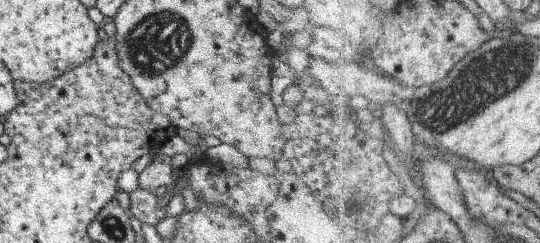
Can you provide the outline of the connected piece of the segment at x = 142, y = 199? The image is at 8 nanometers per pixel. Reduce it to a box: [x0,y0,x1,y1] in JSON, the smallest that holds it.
[128,188,167,227]

